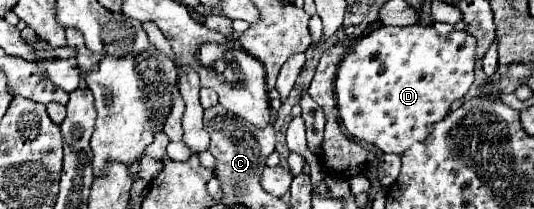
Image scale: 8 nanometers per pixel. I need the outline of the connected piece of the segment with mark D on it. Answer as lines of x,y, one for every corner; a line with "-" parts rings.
413,24
405,28
379,26
361,36
349,52
343,56
335,76
335,96
339,120
345,130
381,152
403,154
413,142
421,142
431,132
431,126
447,116
453,102
461,100
473,84
477,40
467,34
453,30
449,34
437,34
433,26

